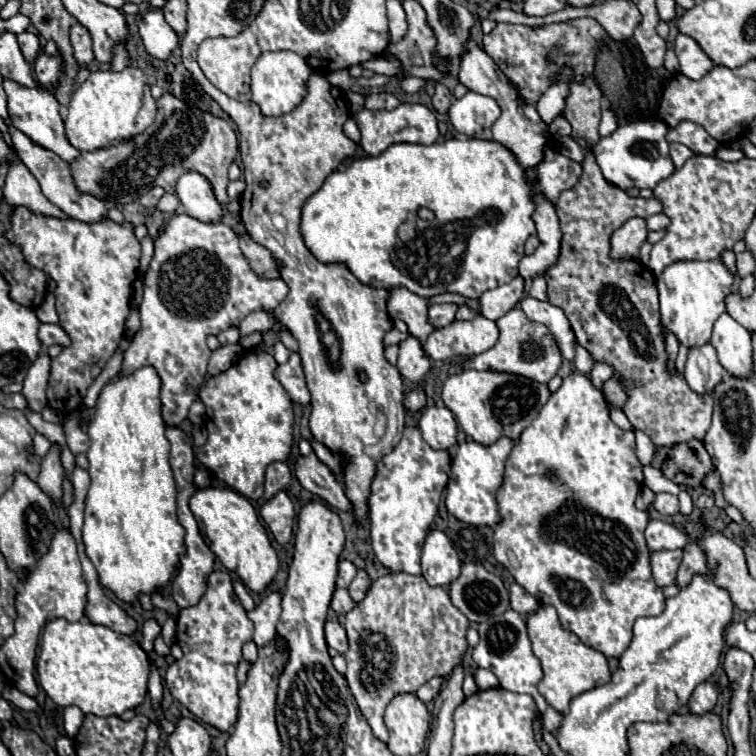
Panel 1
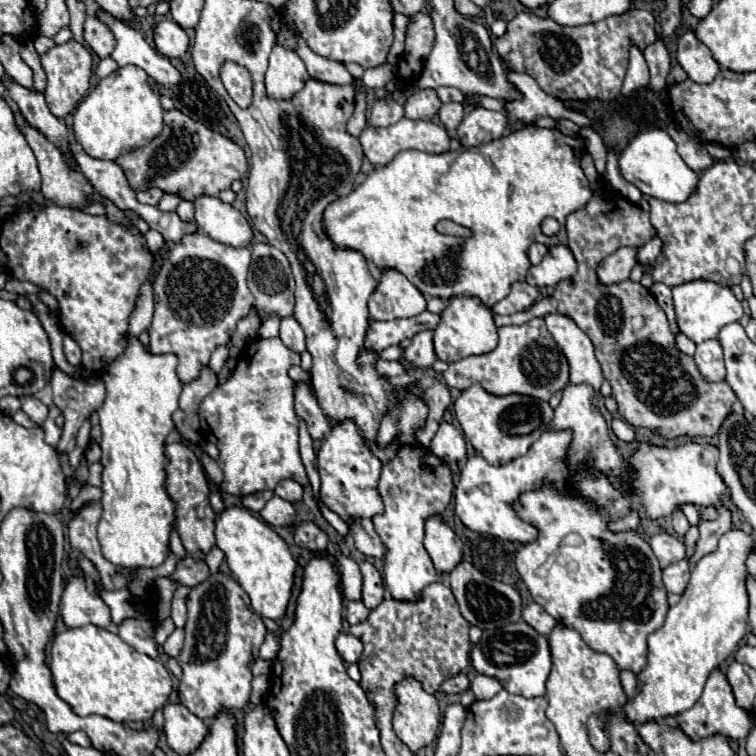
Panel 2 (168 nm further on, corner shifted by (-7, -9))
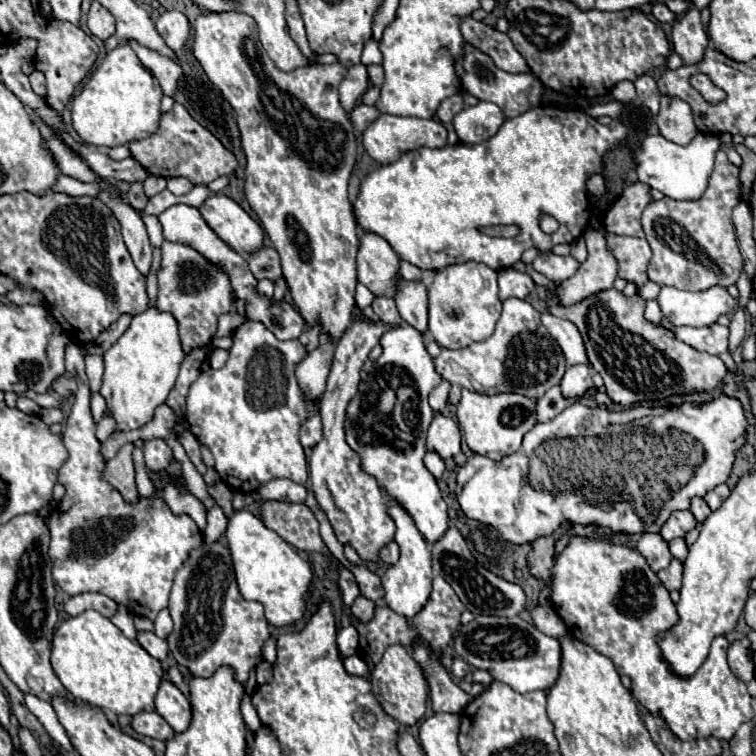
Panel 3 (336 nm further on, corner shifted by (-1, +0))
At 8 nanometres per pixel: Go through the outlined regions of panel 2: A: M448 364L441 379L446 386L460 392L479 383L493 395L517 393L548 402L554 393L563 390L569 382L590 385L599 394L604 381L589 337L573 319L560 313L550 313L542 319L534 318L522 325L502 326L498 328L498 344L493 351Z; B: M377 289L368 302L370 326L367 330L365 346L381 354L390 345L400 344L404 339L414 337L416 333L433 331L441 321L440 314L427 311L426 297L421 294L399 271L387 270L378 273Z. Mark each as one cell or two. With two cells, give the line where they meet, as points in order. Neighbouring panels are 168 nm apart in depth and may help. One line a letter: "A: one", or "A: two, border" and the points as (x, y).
A: two, border (542, 319), (567, 361), (570, 381)
B: two, border (425, 310), (407, 318), (395, 318), (393, 320), (371, 319)

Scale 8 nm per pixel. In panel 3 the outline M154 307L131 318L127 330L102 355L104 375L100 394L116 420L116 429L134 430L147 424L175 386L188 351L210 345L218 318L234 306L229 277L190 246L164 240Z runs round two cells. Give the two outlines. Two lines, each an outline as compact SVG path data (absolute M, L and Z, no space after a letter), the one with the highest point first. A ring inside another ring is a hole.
M164 240L160 249L162 259L156 272L158 295L154 307L175 316L181 345L187 355L193 348L210 345L211 338L217 332L218 318L231 311L234 306L231 283L223 270L207 262L190 246Z
M147 307L131 318L127 330L102 355L104 375L100 394L116 420L116 429L134 430L147 424L154 410L163 405L175 386L185 352L179 337L178 322L171 312Z

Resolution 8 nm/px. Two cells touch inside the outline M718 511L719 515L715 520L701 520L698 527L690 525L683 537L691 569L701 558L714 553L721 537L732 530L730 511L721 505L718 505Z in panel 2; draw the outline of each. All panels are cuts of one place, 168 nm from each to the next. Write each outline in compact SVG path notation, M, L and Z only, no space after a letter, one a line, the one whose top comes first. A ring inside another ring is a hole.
M718 505L718 511L719 515L715 520L701 520L699 523L700 536L695 543L693 554L688 557L691 569L701 558L714 553L721 537L732 530L730 511L721 505Z
M690 525L687 534L683 537L684 543L687 546L687 558L693 554L698 536L700 536L699 528L695 525Z

